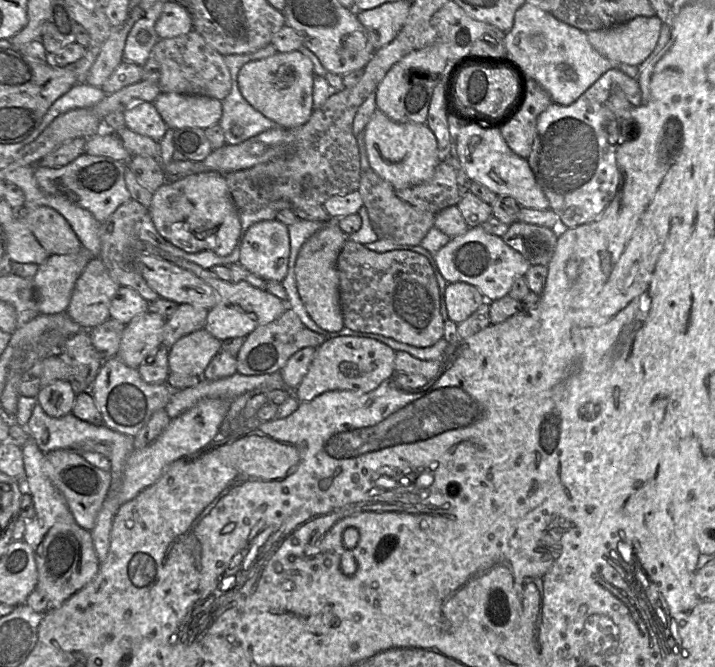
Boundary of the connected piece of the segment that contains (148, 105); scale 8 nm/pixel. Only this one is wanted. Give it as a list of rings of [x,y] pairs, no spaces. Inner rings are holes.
[[[151,102],[136,103],[123,112],[125,126],[159,142],[168,127]]]

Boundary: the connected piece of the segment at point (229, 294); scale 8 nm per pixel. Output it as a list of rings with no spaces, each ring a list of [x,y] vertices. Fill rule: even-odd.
[[[140,239],[139,242],[143,244],[143,254],[160,257],[186,269],[194,273],[214,289],[218,301],[216,305],[209,310],[204,329],[220,341],[236,337],[246,337],[257,327],[273,322],[279,318],[288,308],[287,303],[284,303],[266,290],[260,290],[244,282],[234,283],[233,281],[228,282],[221,280],[215,274],[211,273],[209,269],[204,269],[193,262],[174,256]]]

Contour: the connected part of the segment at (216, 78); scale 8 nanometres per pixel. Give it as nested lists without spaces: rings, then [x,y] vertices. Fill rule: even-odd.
[[[194,30],[178,37],[160,39],[154,45],[151,57],[160,66],[161,76],[158,84],[161,93],[201,95],[220,101],[224,100],[230,93],[231,75],[224,61],[224,56],[213,49]]]

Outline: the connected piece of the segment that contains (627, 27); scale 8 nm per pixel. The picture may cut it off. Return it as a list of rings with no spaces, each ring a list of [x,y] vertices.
[[[656,15],[640,16],[610,28],[588,31],[587,38],[604,57],[639,66],[654,51],[662,25]]]

